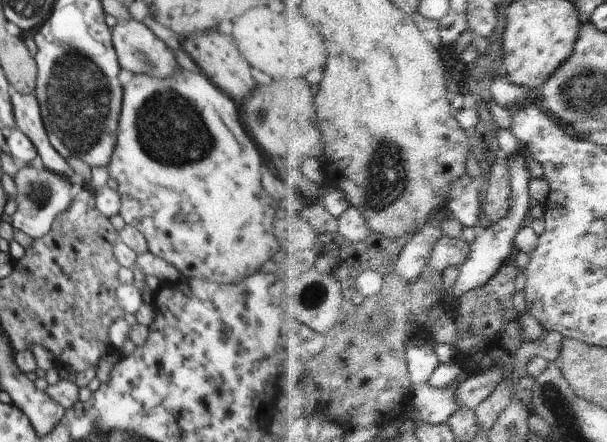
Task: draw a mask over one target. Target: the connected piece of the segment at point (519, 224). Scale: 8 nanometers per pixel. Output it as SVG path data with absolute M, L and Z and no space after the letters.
M518 153L518 156L512 156L509 158L507 155L512 176L513 176L513 197L515 200L512 210L508 213L508 216L501 220L496 225L491 224L491 227L483 231L478 231L476 239L471 244L472 252L468 262L461 268L460 278L458 279L458 286L456 294L461 298L466 293L484 288L490 283L514 258L516 244L515 240L520 231L528 225L528 220L531 216L531 202L532 196L530 196L530 182L532 182L532 172L528 168L528 158L524 154Z

